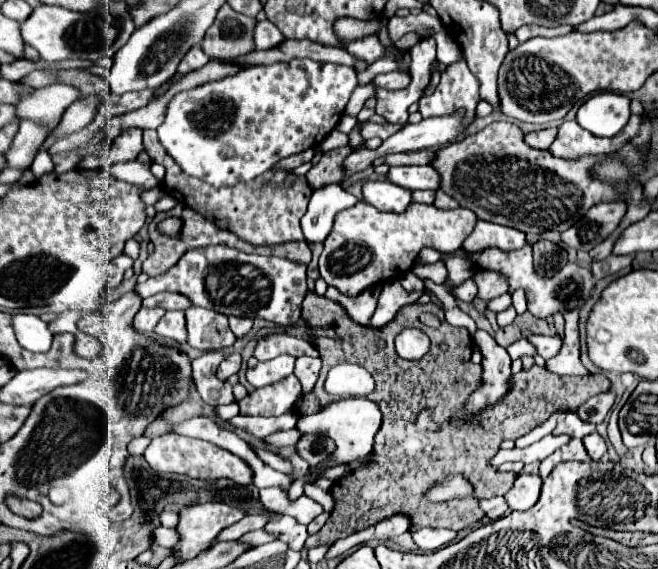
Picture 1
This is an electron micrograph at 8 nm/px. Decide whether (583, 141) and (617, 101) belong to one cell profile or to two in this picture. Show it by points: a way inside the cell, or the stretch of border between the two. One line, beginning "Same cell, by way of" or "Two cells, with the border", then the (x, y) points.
Two cells, with the border (575, 120), (584, 129), (596, 135), (596, 137), (614, 137), (626, 126), (631, 115)

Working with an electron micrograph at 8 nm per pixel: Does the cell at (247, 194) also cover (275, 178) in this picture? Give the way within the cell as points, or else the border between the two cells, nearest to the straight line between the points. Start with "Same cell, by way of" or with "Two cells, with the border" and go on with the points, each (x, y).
Same cell, by way of (262, 191)

